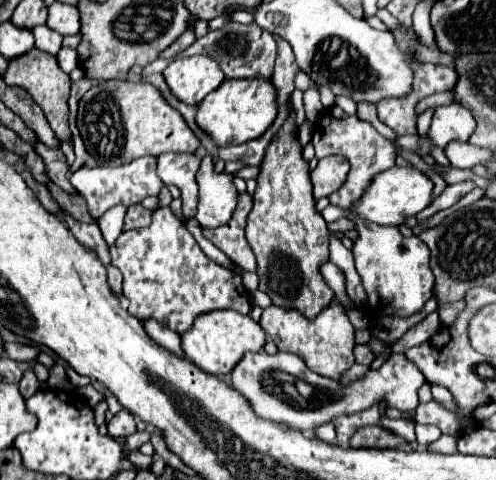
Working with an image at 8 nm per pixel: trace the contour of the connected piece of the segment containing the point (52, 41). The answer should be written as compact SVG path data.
M37 25L33 29L33 35L35 35L35 47L37 49L47 51L51 55L57 55L59 53L61 43L63 43L63 37L59 33L55 33L53 29L49 29L47 25Z

